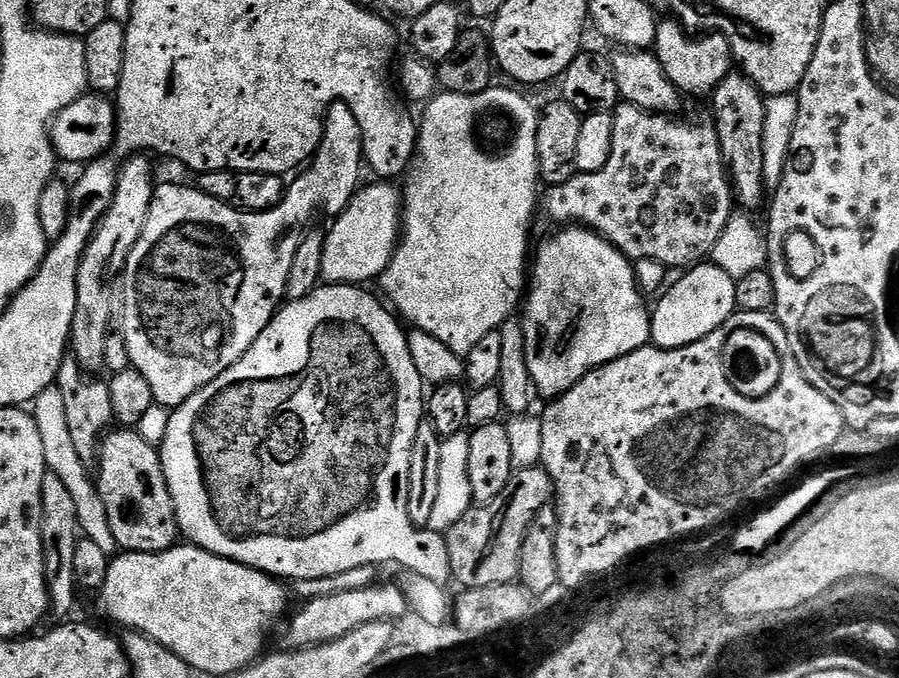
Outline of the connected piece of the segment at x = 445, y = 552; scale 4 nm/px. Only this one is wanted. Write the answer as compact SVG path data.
M324 284L317 286L308 293L307 296L301 296L300 299L285 303L277 311L272 320L264 328L264 333L248 347L248 352L238 362L234 362L225 372L218 374L206 386L202 386L190 398L186 398L177 406L171 409L169 425L166 428L165 438L158 445L160 453L160 465L164 468L166 482L170 486L170 494L174 502L176 511L176 521L180 524L180 532L195 547L205 548L208 552L213 552L216 556L225 556L227 560L237 560L239 564L244 564L248 568L255 568L257 572L263 572L273 578L283 578L288 580L324 580L327 576L340 576L343 572L352 572L355 568L360 568L363 564L384 564L387 560L397 560L404 568L418 576L430 578L432 582L441 585L447 585L447 580L453 579L452 566L450 564L450 550L448 549L447 539L441 533L432 531L427 526L417 526L413 524L410 514L406 510L406 498L408 497L408 475L410 474L410 454L414 446L414 438L418 432L420 421L426 416L426 385L424 379L418 374L418 366L414 366L414 358L410 356L410 346L405 329L400 329L401 321L387 307L383 308L370 293L364 292L363 287L353 286L351 284Z

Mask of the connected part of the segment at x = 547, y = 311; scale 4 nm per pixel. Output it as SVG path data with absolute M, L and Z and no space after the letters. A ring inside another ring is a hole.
M587 226L561 228L564 228L561 232L556 232L549 240L542 241L537 252L535 249L534 263L530 268L530 287L523 305L524 312L522 308L526 370L530 374L531 387L535 391L537 388L542 395L548 396L547 398L559 396L568 387L575 385L591 368L597 368L645 347L652 338L650 308L649 305L644 305L645 297L636 279L633 261L599 232Z

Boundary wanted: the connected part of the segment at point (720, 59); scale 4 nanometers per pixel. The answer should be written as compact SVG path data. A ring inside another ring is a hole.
M675 18L657 23L654 51L658 62L662 62L662 70L666 70L666 78L674 82L681 94L707 97L734 70L730 42L720 32L693 34Z

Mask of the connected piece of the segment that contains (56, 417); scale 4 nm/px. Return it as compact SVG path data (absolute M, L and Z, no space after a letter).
M55 386L43 388L31 405L30 411L36 419L38 434L42 434L42 454L44 467L66 485L70 490L70 498L74 498L74 510L78 514L80 532L87 539L98 542L102 550L111 553L117 547L114 530L110 530L110 518L106 518L106 505L102 502L102 494L96 489L93 477L88 476L88 466L80 455L74 450L74 438L70 438L70 426L66 423L66 406L62 403L62 390Z

